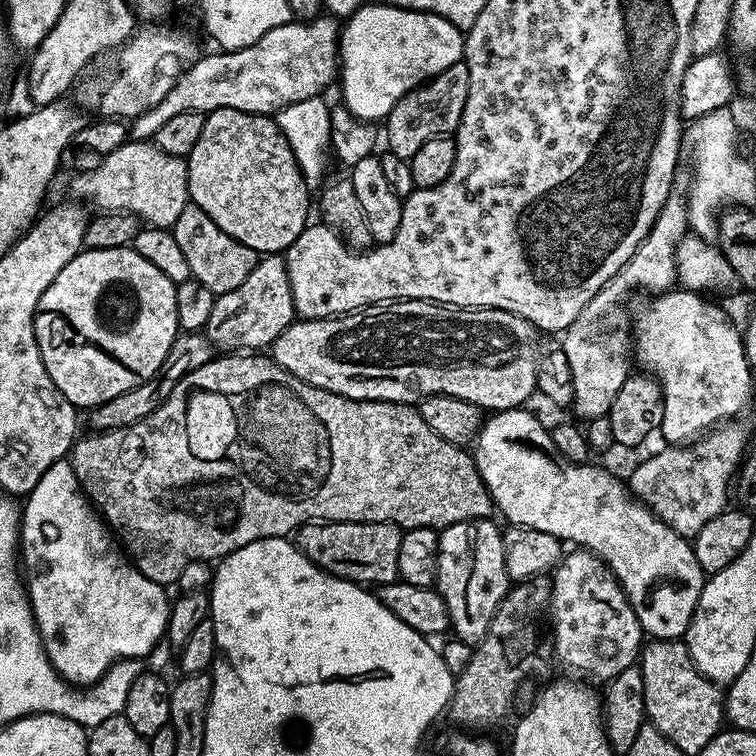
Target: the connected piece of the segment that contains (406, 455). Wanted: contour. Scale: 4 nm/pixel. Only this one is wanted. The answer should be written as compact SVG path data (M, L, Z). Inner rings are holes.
M264 354L217 355L210 362L206 362L206 366L198 366L198 370L183 376L174 386L174 390L170 390L170 398L162 402L162 406L158 406L154 414L125 428L116 428L113 432L93 431L91 435L81 435L73 443L70 453L70 463L80 488L94 505L105 525L114 533L115 539L122 545L123 551L130 557L136 569L146 578L150 578L150 582L158 582L165 586L175 585L188 563L195 560L219 561L250 542L258 542L271 536L287 537L309 522L365 520L395 524L401 530L443 530L458 522L491 517L494 512L492 496L478 474L473 453L451 444L445 438L440 438L426 424L419 407L411 403L399 404L389 400L351 400L342 394L315 388L302 378L282 370Z

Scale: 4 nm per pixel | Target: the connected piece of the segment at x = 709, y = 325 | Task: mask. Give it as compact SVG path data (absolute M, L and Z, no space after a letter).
M669 290L659 293L652 301L641 310L636 316L636 336L634 332L634 360L641 364L643 371L647 375L656 379L660 384L660 389L664 395L664 409L662 410L662 422L658 429L659 435L664 435L669 445L683 446L691 444L693 440L700 439L705 432L717 427L721 422L731 421L748 404L748 399L752 396L752 379L754 373L748 365L747 356L744 353L744 337L741 329L732 325L732 320L716 304L711 304L707 295L687 290Z

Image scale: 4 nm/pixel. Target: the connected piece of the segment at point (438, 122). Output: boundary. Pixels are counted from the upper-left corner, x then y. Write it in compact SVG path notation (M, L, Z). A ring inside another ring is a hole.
M462 62L450 66L450 70L442 70L442 74L438 74L434 79L419 84L413 92L408 92L396 103L394 110L390 110L386 121L387 151L398 154L402 159L409 161L414 150L422 146L422 142L430 142L430 138L455 133L469 94L470 70Z

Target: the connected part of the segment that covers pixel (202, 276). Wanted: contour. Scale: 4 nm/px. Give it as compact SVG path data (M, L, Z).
M189 202L184 207L182 214L178 214L178 222L172 224L170 231L174 242L178 242L182 255L186 257L186 262L190 262L191 279L202 282L202 286L206 286L206 290L210 290L216 297L230 290L238 290L238 286L246 282L250 270L254 270L258 253L250 250L250 246L242 246L242 242L230 238L226 230L219 228L194 203Z

